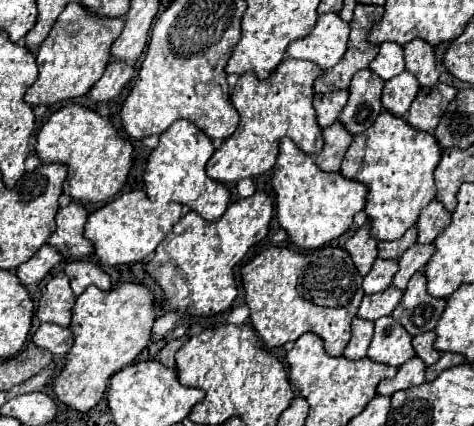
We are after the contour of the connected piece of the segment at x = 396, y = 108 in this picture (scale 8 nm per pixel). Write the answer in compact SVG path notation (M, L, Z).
M402 71L400 75L396 75L384 83L382 107L396 117L404 117L408 113L412 101L416 99L418 91L420 91L420 87L416 87L416 77L412 77L412 73L408 73L408 71Z

